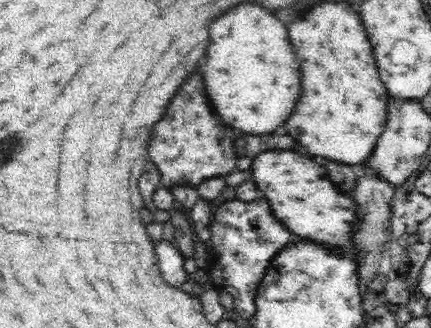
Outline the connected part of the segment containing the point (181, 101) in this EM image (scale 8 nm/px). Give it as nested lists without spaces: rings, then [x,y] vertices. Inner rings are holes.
[[[191,74],[183,86],[179,88],[177,96],[169,104],[165,118],[155,124],[151,138],[149,138],[149,156],[157,162],[161,175],[161,186],[171,188],[175,185],[191,185],[197,187],[204,179],[225,176],[237,166],[237,156],[233,150],[233,128],[225,126],[221,118],[213,116],[211,102],[207,100],[207,90],[201,74]],[[189,116],[207,116],[207,118],[189,118]]]

